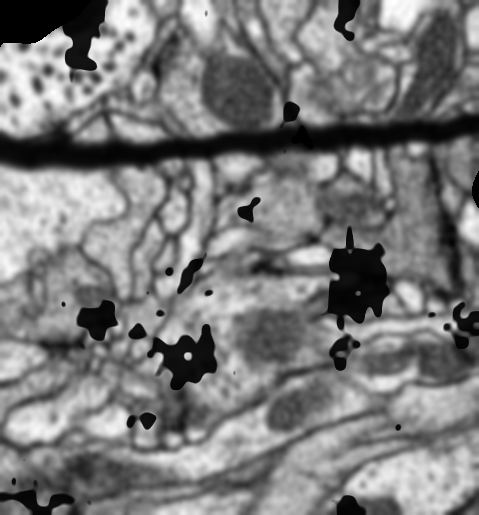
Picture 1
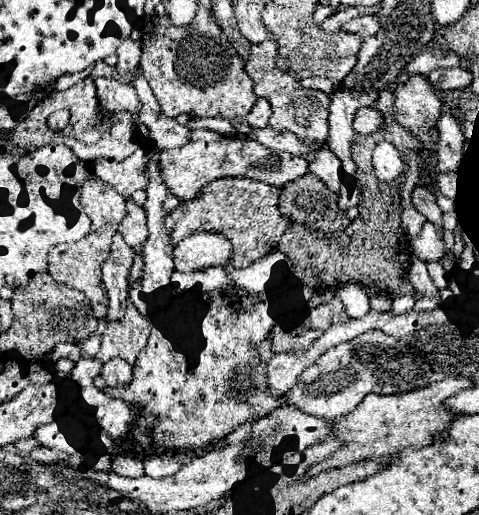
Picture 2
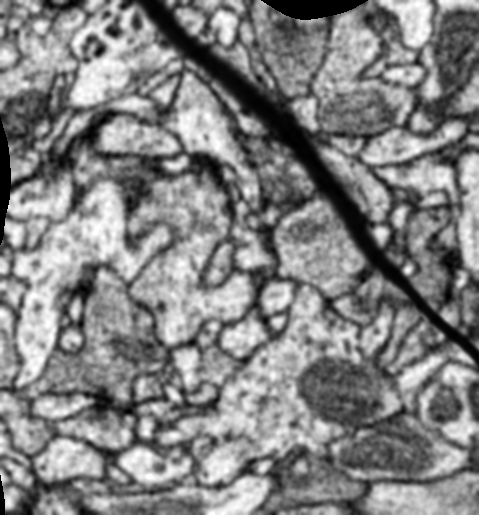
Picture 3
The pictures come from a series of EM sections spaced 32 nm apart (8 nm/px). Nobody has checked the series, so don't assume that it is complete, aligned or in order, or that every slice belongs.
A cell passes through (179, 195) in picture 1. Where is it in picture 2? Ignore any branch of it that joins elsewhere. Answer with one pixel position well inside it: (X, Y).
(133, 229)

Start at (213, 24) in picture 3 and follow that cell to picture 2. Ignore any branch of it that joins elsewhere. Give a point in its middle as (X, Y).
(181, 0)

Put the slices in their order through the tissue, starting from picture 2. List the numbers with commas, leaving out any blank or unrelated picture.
2, 1, 3

